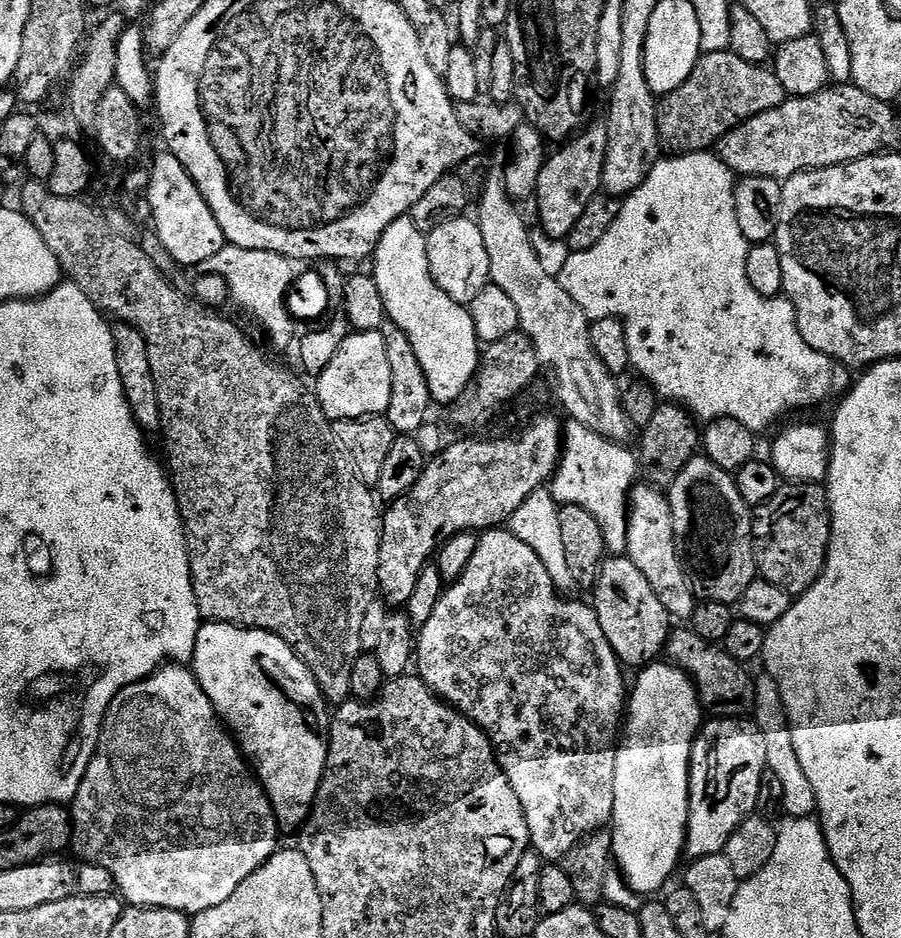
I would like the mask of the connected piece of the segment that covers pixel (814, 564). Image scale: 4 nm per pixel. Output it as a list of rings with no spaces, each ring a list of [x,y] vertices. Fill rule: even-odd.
[[[785,483],[766,504],[752,513],[752,549],[756,552],[756,571],[763,579],[782,586],[798,597],[814,586],[826,559],[826,536],[820,533],[816,511],[827,505],[827,491],[820,484]]]

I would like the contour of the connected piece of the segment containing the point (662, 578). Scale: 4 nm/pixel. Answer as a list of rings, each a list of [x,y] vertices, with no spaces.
[[[646,482],[637,483],[629,495],[626,555],[650,582],[668,614],[677,621],[689,621],[698,600],[677,556],[673,515],[670,512],[668,497],[661,489]]]

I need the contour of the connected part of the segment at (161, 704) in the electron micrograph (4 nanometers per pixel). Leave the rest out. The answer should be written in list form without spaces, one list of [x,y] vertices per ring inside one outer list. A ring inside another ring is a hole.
[[[188,666],[157,668],[151,676],[139,680],[137,684],[126,686],[126,690],[118,693],[114,702],[110,702],[104,723],[94,758],[78,786],[78,794],[70,801],[74,848],[77,848],[90,863],[105,868],[112,875],[117,888],[115,891],[133,908],[165,908],[195,914],[202,910],[210,910],[214,906],[222,906],[222,902],[226,902],[230,894],[238,890],[244,879],[258,871],[278,851],[278,825],[276,813],[268,801],[263,786],[254,775],[243,751],[230,735],[229,729],[217,716],[216,707],[210,702],[210,698],[206,698],[202,686],[196,680],[196,673]]]

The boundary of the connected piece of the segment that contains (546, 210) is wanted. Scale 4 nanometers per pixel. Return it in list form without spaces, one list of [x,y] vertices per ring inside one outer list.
[[[589,123],[587,127],[576,133],[571,140],[561,143],[556,153],[545,159],[542,170],[538,174],[534,205],[540,211],[540,224],[544,232],[552,240],[563,241],[574,230],[578,218],[582,218],[582,210],[590,206],[595,196],[601,195],[602,170],[606,162],[606,146],[608,145],[608,125]]]

